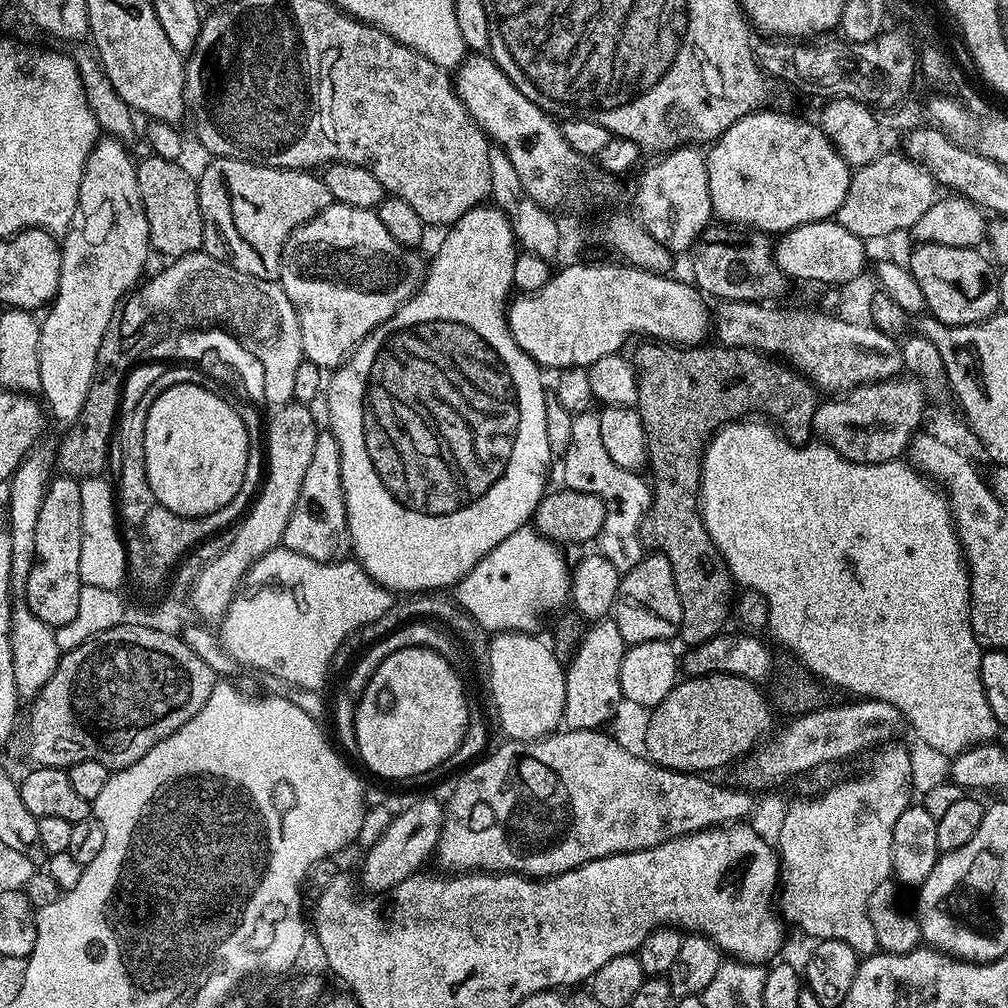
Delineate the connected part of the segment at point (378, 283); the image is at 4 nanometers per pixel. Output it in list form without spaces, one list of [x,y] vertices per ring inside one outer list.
[[[333,202],[326,210],[322,210],[322,214],[318,214],[312,220],[308,220],[289,233],[280,255],[278,283],[282,286],[286,298],[290,298],[290,302],[298,314],[300,333],[302,334],[302,350],[307,363],[317,364],[321,370],[339,368],[348,359],[350,353],[360,345],[361,340],[366,339],[379,324],[386,323],[406,303],[410,295],[410,288],[408,289],[408,256],[410,256],[409,249],[404,248],[398,242],[394,242],[394,238],[390,238],[390,230],[386,230],[386,226],[382,226],[378,214],[370,208],[355,208]]]

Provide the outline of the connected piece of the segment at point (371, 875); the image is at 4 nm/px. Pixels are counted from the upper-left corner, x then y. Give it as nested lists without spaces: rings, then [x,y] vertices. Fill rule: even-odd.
[[[420,798],[408,810],[402,810],[401,813],[393,815],[386,832],[364,852],[364,865],[360,868],[359,879],[362,884],[362,879],[364,879],[369,893],[391,893],[392,889],[397,888],[406,878],[417,875],[423,869],[420,867],[430,860],[440,840],[444,829],[445,811],[445,805],[441,801],[439,804],[436,800],[421,800]]]

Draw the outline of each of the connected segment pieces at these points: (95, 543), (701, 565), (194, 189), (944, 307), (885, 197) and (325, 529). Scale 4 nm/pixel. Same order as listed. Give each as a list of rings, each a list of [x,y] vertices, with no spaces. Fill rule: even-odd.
[[[102,476],[85,477],[80,480],[82,507],[82,545],[79,559],[79,578],[83,585],[98,586],[117,591],[123,580],[127,579],[126,550],[118,525],[116,494],[113,485],[102,479]]]
[[[640,342],[636,348],[636,353],[631,353],[630,359],[632,367],[636,369],[636,383],[640,386],[640,393],[636,399],[638,411],[641,420],[644,423],[645,438],[648,440],[648,458],[647,467],[652,467],[652,478],[650,477],[650,485],[652,490],[652,505],[649,512],[645,516],[645,520],[641,524],[640,538],[645,549],[651,550],[653,553],[665,556],[670,562],[670,566],[674,570],[674,582],[678,586],[678,598],[682,602],[682,622],[680,623],[679,639],[684,639],[686,645],[695,646],[711,640],[715,636],[723,633],[726,626],[724,623],[728,620],[728,612],[734,608],[734,594],[732,596],[732,588],[734,589],[734,581],[732,572],[728,568],[728,564],[724,560],[724,555],[720,552],[718,545],[710,538],[710,534],[704,525],[704,517],[700,514],[700,467],[704,461],[704,450],[709,440],[715,436],[719,428],[723,428],[725,424],[730,424],[734,420],[745,419],[749,414],[763,414],[769,421],[774,422],[775,427],[779,429],[782,435],[788,439],[791,444],[799,444],[801,446],[809,443],[813,439],[814,433],[812,423],[814,422],[814,414],[818,405],[818,389],[807,376],[801,374],[795,367],[789,366],[787,363],[781,362],[779,359],[773,358],[771,355],[755,351],[751,348],[725,348],[723,346],[715,346],[716,348],[708,348],[709,346],[677,346],[667,342]]]
[[[148,154],[144,161],[136,164],[138,190],[149,223],[151,247],[168,256],[164,258],[190,256],[204,247],[204,215],[200,213],[198,184],[179,166],[177,161],[155,154]]]
[[[916,244],[913,249],[906,267],[914,282],[922,286],[927,311],[934,318],[949,325],[963,325],[981,323],[997,314],[1000,306],[998,272],[987,255],[984,257],[976,248],[937,244]]]
[[[885,151],[868,165],[857,167],[846,190],[846,198],[834,217],[837,224],[846,226],[859,240],[871,242],[879,236],[910,230],[938,198],[938,184],[931,173],[903,151]]]
[[[320,430],[316,433],[314,454],[310,458],[306,478],[302,478],[302,490],[298,494],[294,514],[290,514],[282,544],[306,558],[314,558],[314,562],[337,564],[339,560],[349,559],[352,539],[348,533],[346,502],[342,490],[342,458],[338,442],[332,437],[331,431]]]

